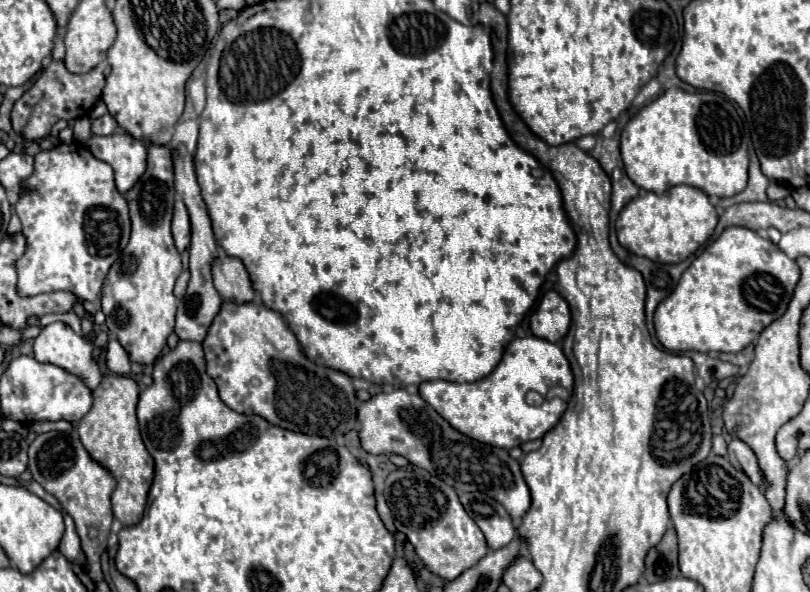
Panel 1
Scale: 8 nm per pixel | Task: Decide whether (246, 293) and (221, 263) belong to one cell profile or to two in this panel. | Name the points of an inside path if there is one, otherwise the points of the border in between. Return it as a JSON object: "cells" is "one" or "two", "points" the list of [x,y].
{"cells":"one","points":[[235,280]]}

